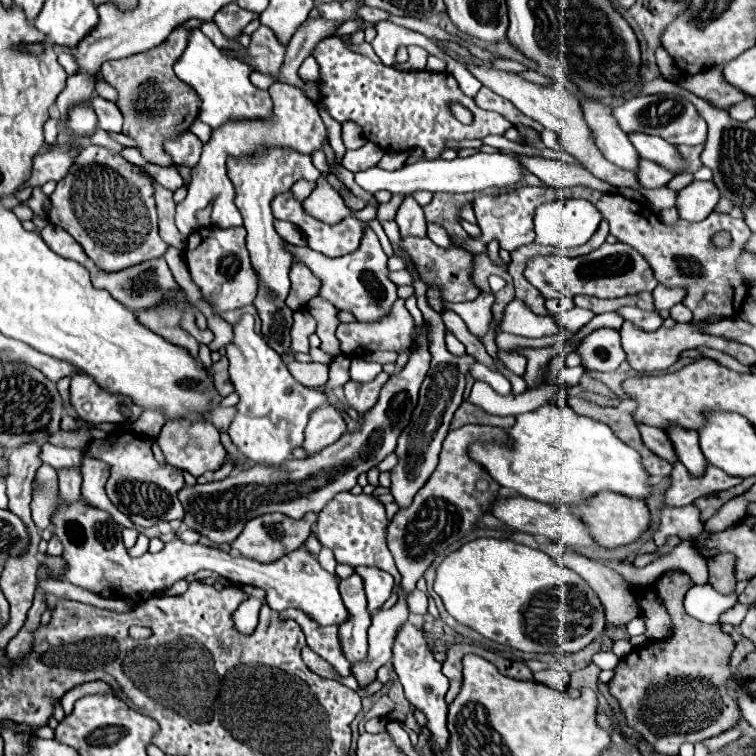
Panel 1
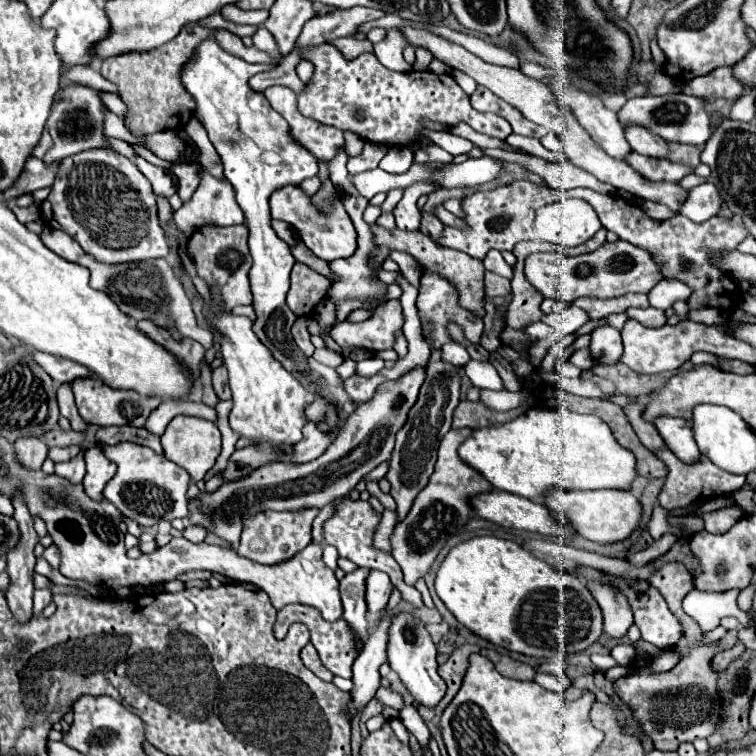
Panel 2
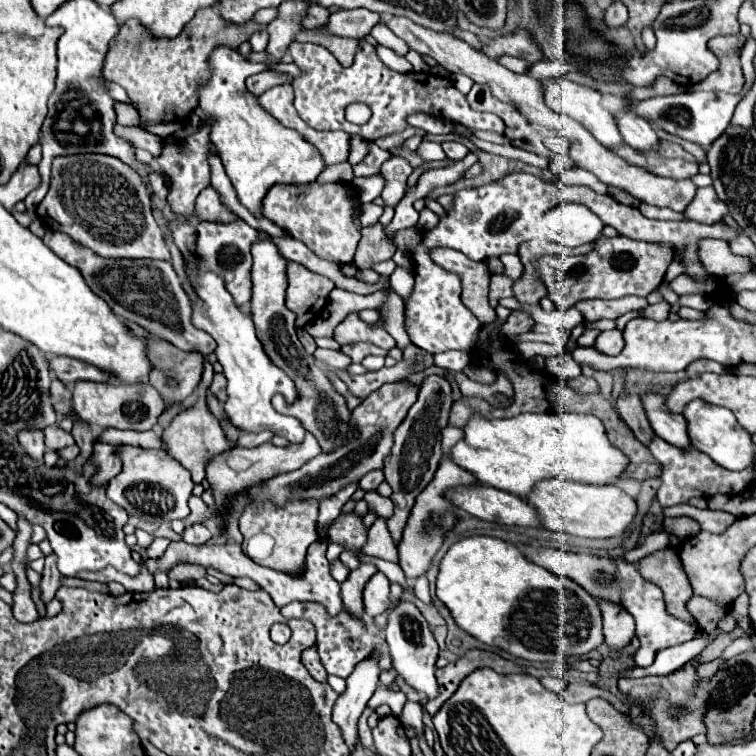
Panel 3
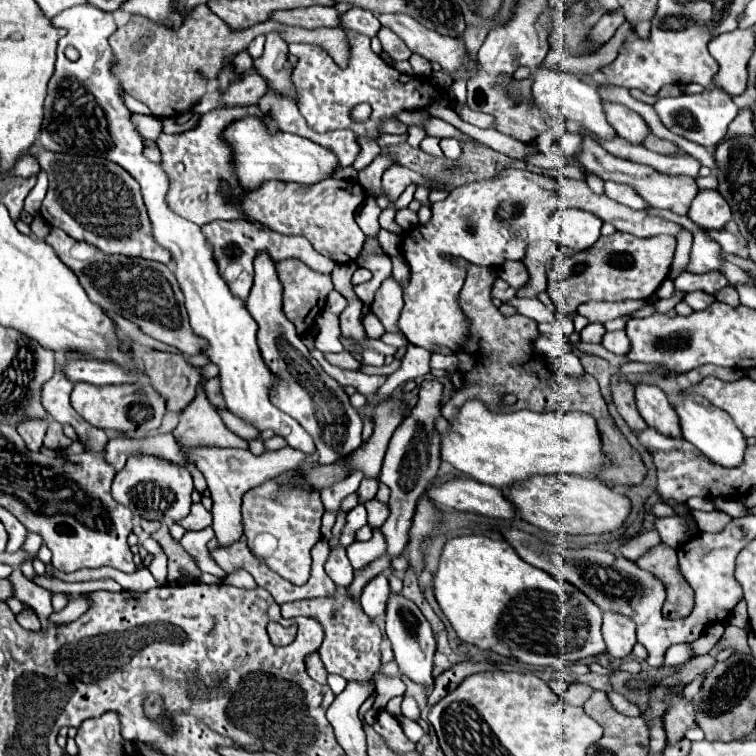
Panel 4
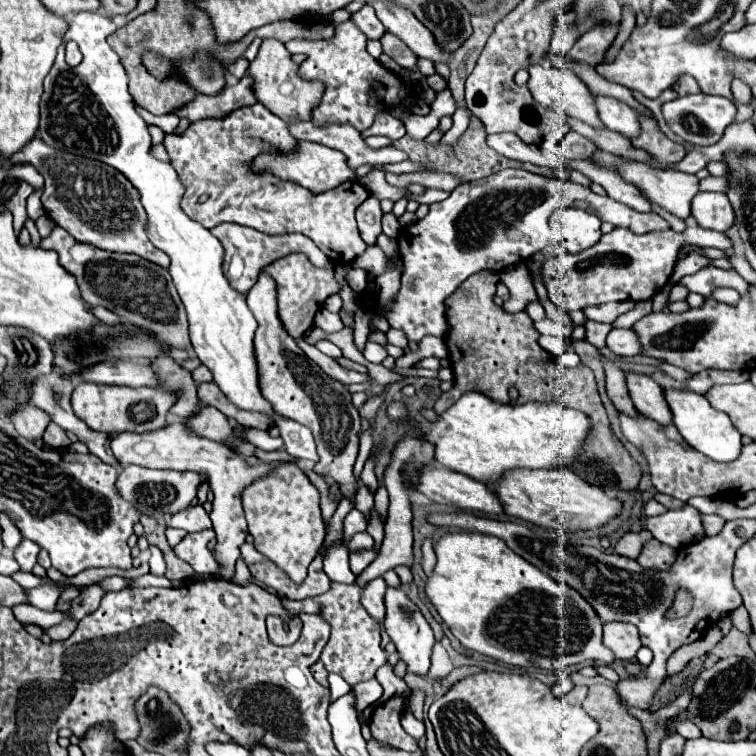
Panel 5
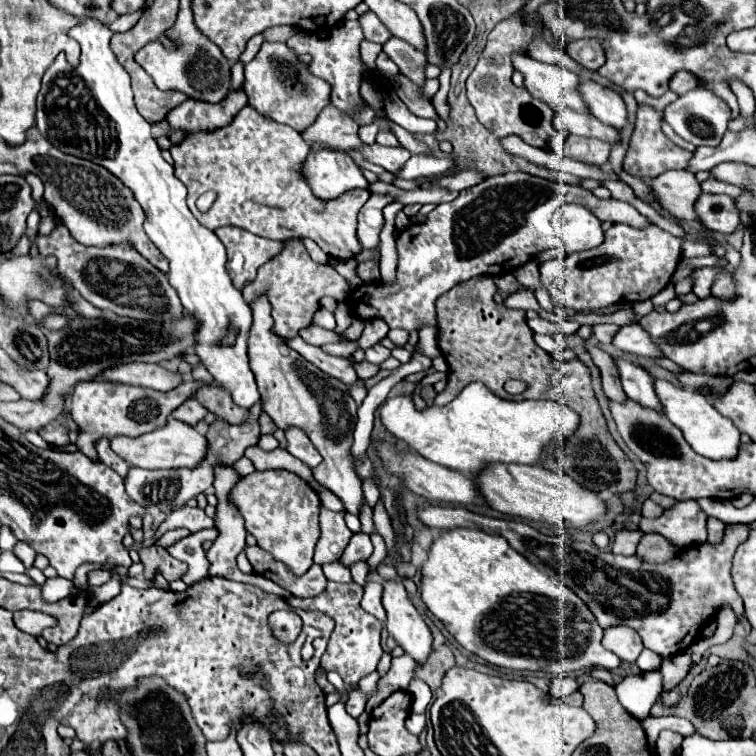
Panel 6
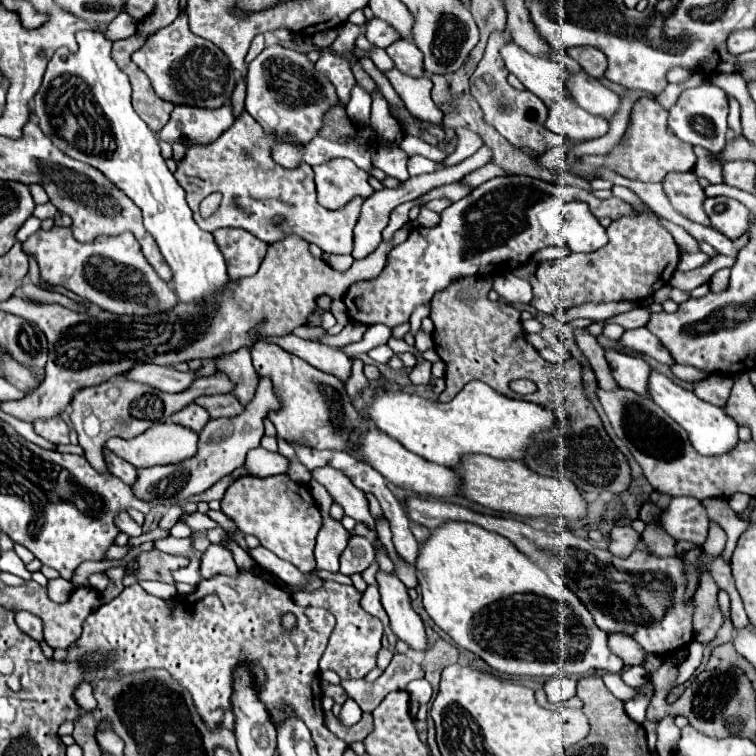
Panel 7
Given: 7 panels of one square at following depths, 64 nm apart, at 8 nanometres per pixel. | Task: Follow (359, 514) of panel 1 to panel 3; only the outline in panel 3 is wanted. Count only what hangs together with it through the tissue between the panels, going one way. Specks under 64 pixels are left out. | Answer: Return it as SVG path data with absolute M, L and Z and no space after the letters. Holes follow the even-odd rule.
M346 514L334 520L334 524L328 530L330 542L340 542L344 548L358 550L366 542L366 528L362 524L362 518L356 514ZM362 556L362 562L372 562L372 564L376 564L378 570L388 576L390 582L398 582L402 588L408 588L406 578L404 578L404 572L402 572L402 568L400 568L398 564L392 564L392 562L380 560L380 558L370 558L370 556Z

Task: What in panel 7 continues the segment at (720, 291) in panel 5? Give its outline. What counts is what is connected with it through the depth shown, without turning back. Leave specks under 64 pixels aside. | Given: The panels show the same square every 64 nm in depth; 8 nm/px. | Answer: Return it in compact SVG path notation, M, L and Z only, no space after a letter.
M728 268L718 270L718 272L712 276L712 280L710 280L710 290L712 290L712 292L724 290L724 288L728 286L728 278L730 278L730 270L728 270Z

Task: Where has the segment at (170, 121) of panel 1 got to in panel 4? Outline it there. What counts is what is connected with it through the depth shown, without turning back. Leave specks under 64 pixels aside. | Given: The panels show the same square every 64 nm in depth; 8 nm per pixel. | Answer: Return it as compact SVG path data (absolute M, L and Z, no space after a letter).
M196 6L182 12L182 24L178 30L156 24L146 16L132 16L130 22L118 28L110 38L112 52L116 56L116 72L120 72L120 82L124 90L146 104L154 116L158 118L176 118L188 112L200 96L204 96L208 80L216 78L222 68L228 64L238 52L246 50L248 44L258 34L270 34L280 30L278 34L286 42L308 42L326 48L326 52L338 60L342 66L348 62L348 44L342 28L298 28L286 26L276 20L268 20L264 24L256 24L246 28L244 32L228 32L226 24L212 14L206 6Z

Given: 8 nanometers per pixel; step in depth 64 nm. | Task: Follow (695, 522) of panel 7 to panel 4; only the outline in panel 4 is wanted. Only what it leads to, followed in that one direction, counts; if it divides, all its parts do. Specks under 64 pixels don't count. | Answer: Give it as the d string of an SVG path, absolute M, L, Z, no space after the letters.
M674 514L674 516L666 516L666 518L656 518L654 522L656 532L660 534L660 540L672 548L678 548L688 536L688 522L686 516Z

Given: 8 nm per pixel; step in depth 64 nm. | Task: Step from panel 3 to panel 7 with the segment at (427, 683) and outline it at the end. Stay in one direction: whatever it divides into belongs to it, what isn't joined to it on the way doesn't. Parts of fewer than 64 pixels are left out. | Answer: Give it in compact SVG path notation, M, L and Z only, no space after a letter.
M376 572L376 584L382 596L382 606L390 618L392 632L410 644L412 650L426 650L426 632L422 618L412 610L408 590L396 574Z

